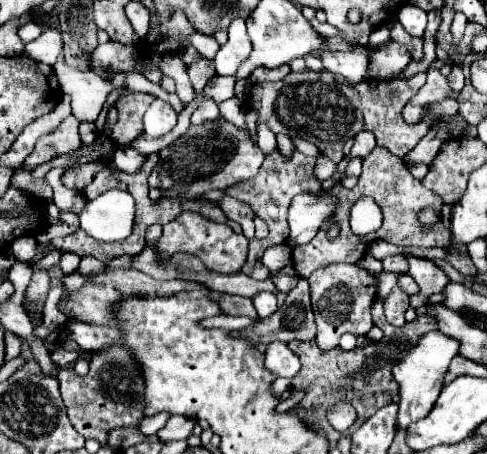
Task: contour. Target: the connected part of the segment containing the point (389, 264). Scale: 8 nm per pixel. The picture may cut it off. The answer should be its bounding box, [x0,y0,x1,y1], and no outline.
[382,255,408,273]

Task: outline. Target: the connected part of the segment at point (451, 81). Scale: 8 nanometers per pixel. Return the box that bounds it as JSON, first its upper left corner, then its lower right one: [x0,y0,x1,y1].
[448,67,464,93]

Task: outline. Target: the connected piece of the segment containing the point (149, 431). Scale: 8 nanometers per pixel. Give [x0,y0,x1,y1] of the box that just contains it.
[140,413,170,437]

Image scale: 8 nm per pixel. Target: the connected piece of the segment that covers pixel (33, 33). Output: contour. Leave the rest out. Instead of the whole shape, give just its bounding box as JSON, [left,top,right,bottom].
[18,23,42,43]

